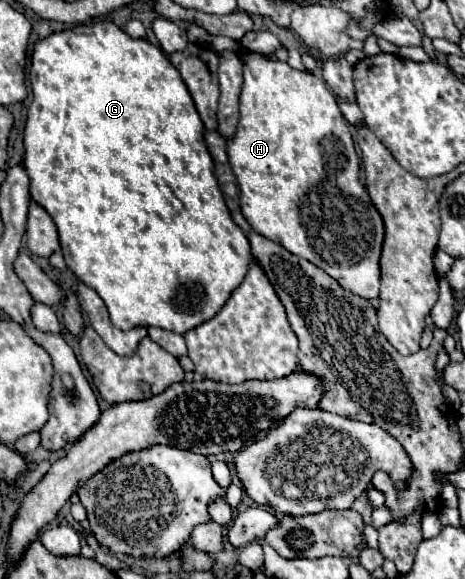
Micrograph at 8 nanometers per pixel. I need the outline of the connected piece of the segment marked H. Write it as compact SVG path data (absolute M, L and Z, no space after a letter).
M246 52L240 54L239 57L243 69L243 87L241 97L239 97L239 127L233 135L233 139L227 141L227 155L229 155L229 163L233 167L233 173L239 179L239 189L241 189L239 205L241 205L243 217L249 221L253 231L257 231L259 235L289 249L293 255L311 261L313 265L323 269L327 275L337 279L343 289L355 293L355 295L361 295L365 299L379 297L379 255L381 255L381 245L383 245L383 221L381 221L381 215L377 213L377 209L373 207L373 203L367 195L367 189L359 181L359 157L353 147L349 123L345 121L345 117L339 111L335 95L331 93L331 89L327 87L327 83L323 79L319 79L307 71L297 71L283 61L269 61L265 55L255 52Z

